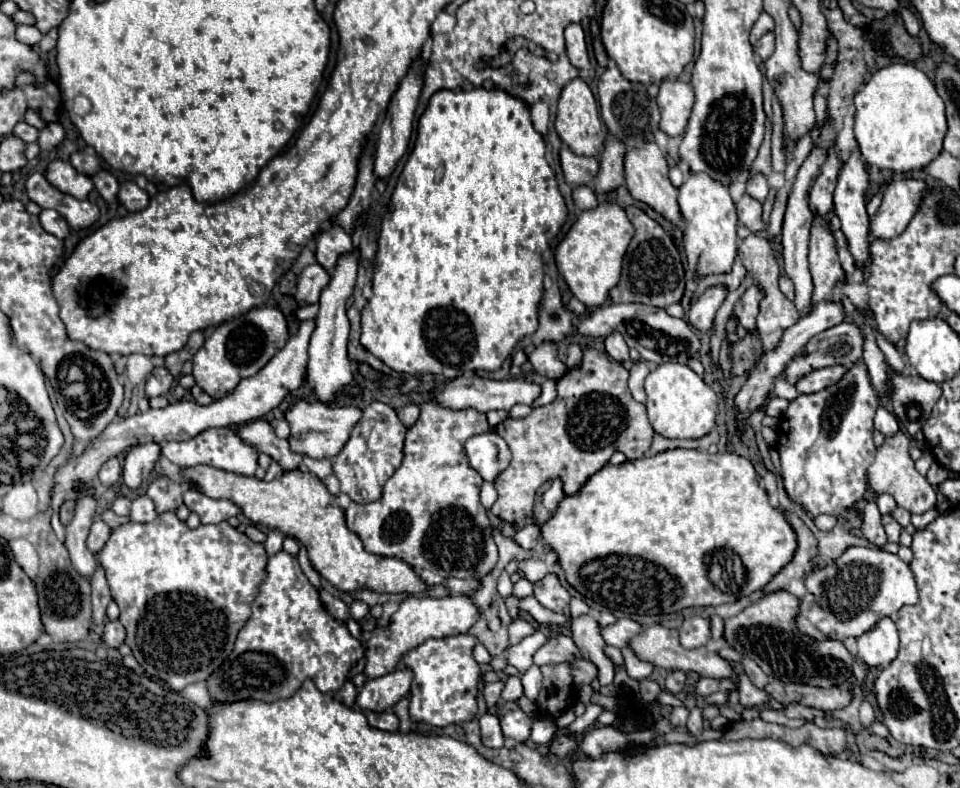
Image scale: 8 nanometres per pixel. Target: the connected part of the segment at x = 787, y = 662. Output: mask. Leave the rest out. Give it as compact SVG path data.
M775 591L763 597L761 601L745 607L739 615L725 619L725 631L723 639L739 651L743 657L753 659L759 663L759 667L773 679L779 679L783 683L803 683L803 685L815 685L815 687L843 687L853 683L853 659L845 645L841 641L817 641L807 635L803 635L797 625L795 617L799 611L799 599L787 591Z

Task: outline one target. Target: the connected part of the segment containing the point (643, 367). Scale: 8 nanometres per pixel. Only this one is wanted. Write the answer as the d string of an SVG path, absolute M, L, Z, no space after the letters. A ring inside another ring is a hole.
M635 361L631 371L629 371L629 391L633 395L635 401L645 403L645 389L643 389L643 381L649 375L649 365L645 361Z

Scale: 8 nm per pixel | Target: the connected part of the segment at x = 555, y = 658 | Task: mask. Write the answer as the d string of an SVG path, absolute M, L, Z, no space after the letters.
M553 635L535 653L535 665L551 665L551 663L563 663L563 661L575 661L575 659L583 659L583 655L575 647L573 639L567 635Z

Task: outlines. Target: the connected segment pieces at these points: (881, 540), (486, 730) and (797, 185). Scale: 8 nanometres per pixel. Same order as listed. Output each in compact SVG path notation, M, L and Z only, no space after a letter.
M869 501L863 507L863 513L865 513L865 519L863 519L861 531L863 531L865 539L871 541L877 547L883 547L887 543L887 535L885 535L883 525L881 525L881 513L877 509L877 503L875 501Z
M485 713L481 719L479 719L479 725L481 725L481 739L483 739L483 745L485 747L493 747L493 749L501 749L503 747L503 731L499 727L499 717L493 715L493 713Z
M813 149L809 153L809 157L803 161L803 165L799 167L799 173L795 177L793 189L789 193L789 203L787 203L787 211L785 211L785 219L783 219L783 231L781 231L781 245L783 245L783 259L785 259L785 273L789 275L789 279L795 285L795 307L799 311L807 311L807 307L813 307L811 303L811 291L813 291L813 281L811 281L811 273L809 273L809 261L807 261L807 243L809 243L809 229L811 229L811 221L813 221L813 213L809 209L809 193L813 187L815 177L819 175L819 167L823 165L827 157L827 151L823 149Z

